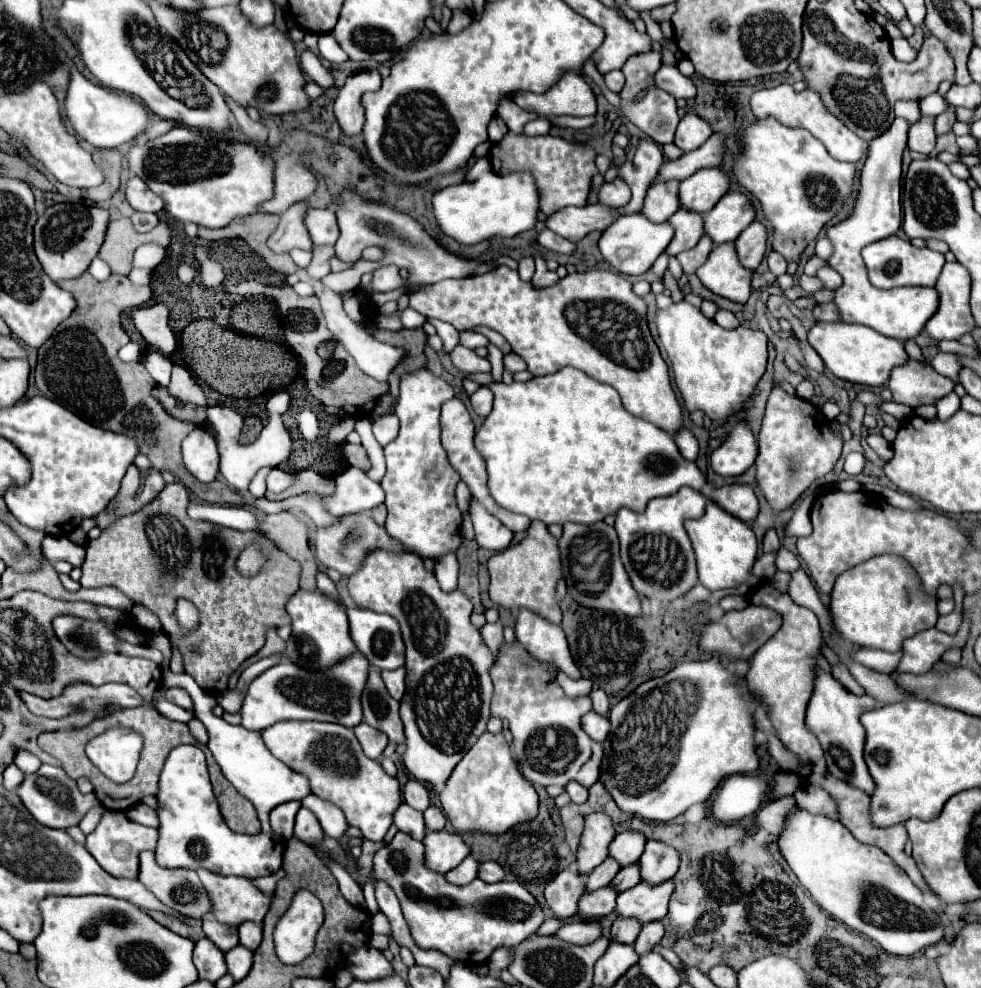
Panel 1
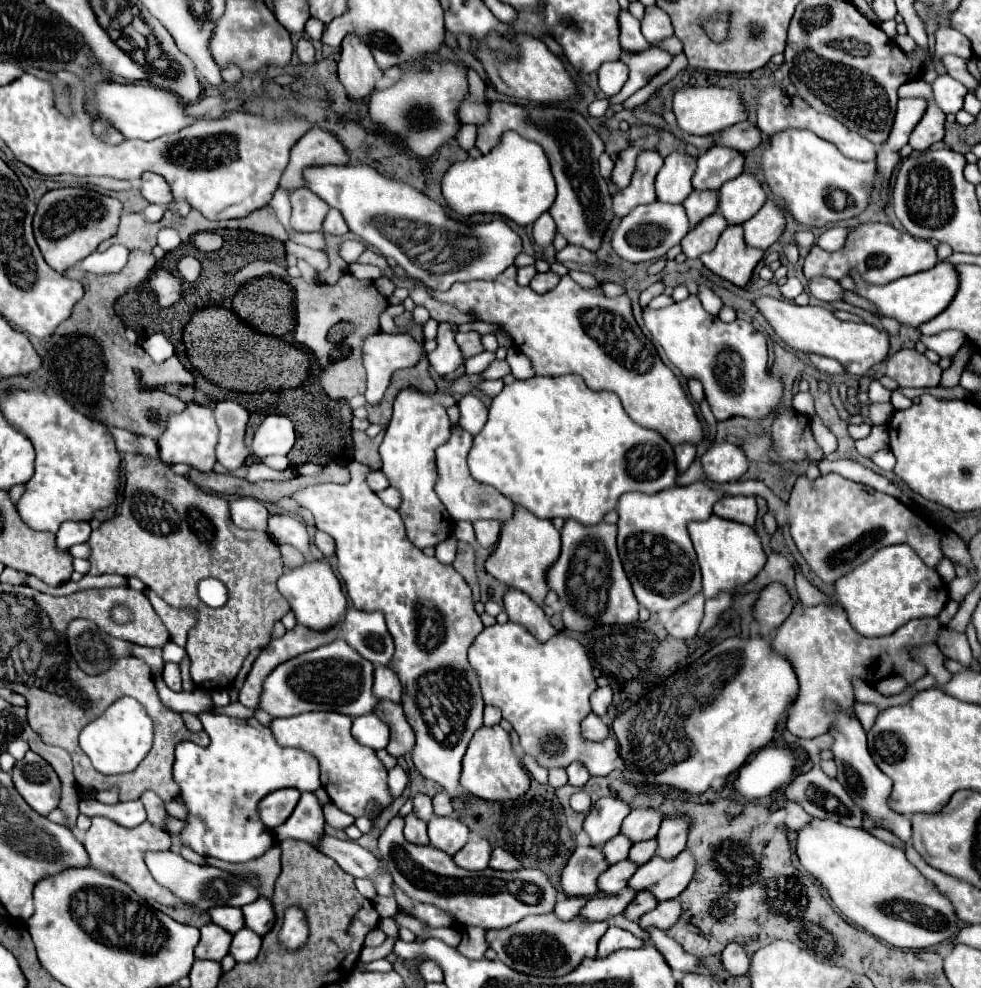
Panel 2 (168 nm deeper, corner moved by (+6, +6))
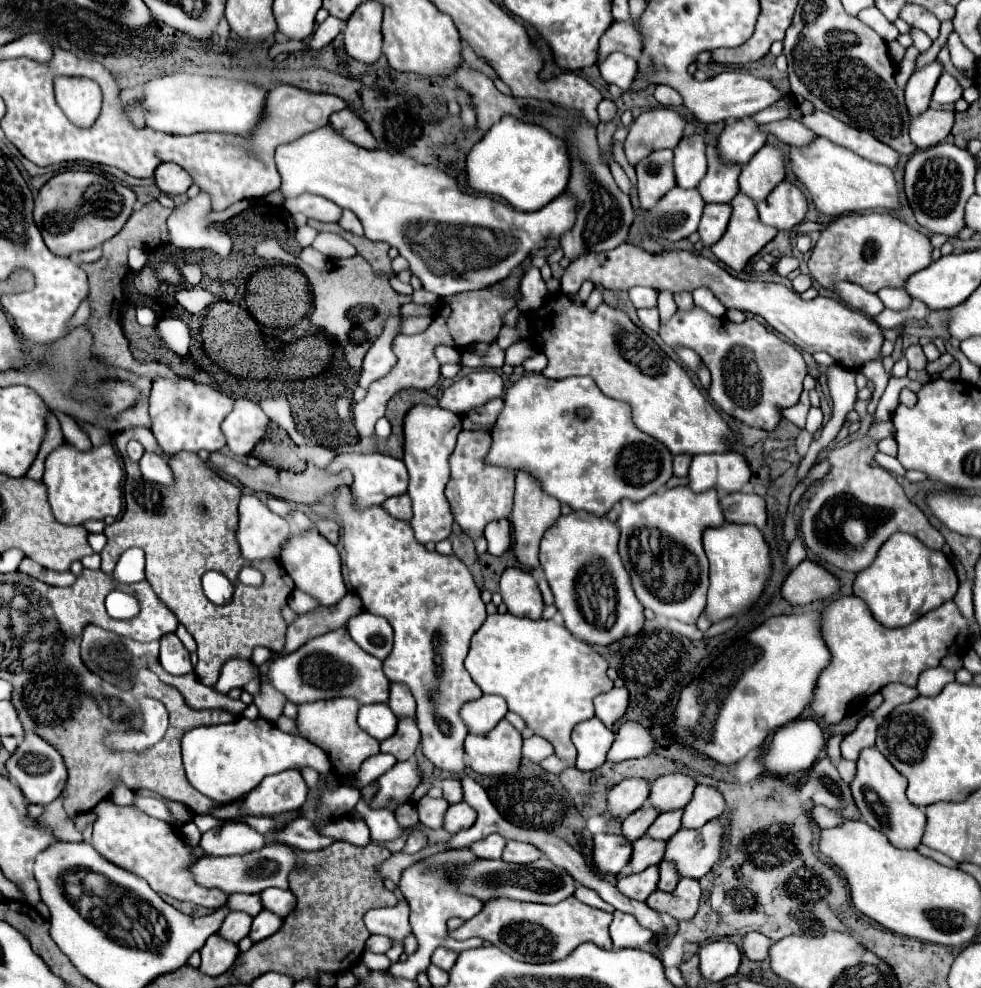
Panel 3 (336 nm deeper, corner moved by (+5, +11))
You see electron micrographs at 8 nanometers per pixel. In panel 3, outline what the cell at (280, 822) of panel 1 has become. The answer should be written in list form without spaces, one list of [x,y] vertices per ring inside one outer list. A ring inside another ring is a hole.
[[[288,769],[262,779],[240,803],[223,805],[209,813],[213,817],[229,820],[238,815],[276,815],[282,811],[296,811],[302,807],[308,795],[308,785],[298,769]]]

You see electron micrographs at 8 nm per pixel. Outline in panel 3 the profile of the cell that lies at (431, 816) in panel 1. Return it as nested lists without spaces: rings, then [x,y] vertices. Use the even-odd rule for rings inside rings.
[[[442,779],[442,791],[444,791],[444,799],[448,803],[460,803],[464,793],[462,793],[462,785],[458,779]]]

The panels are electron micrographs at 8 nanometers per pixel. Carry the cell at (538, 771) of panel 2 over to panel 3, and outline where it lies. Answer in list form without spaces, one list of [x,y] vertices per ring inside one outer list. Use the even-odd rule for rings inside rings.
[[[533,735],[523,740],[522,756],[527,757],[534,763],[540,763],[554,753],[552,745],[542,737]]]

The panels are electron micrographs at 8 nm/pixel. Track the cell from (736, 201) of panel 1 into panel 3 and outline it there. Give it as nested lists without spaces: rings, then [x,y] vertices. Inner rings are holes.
[[[766,143],[740,173],[740,191],[748,193],[754,201],[762,201],[768,193],[786,177],[786,155],[776,147]]]

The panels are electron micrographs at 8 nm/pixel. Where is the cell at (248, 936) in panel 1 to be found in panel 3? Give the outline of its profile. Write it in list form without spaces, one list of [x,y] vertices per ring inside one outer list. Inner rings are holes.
[[[270,887],[270,889],[264,889],[260,895],[262,895],[264,909],[272,909],[274,913],[280,913],[282,917],[286,917],[296,907],[296,897],[290,889]]]

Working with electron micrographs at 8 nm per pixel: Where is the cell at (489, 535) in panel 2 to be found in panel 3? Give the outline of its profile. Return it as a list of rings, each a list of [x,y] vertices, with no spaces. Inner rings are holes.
[[[508,519],[488,523],[484,535],[488,541],[488,553],[492,555],[504,555],[512,547],[512,531]]]

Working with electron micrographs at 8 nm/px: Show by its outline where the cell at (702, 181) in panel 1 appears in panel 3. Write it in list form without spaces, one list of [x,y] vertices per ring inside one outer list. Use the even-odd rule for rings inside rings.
[[[744,117],[724,127],[716,147],[724,161],[744,165],[766,143],[766,139],[768,135],[760,129],[760,125],[752,117]]]

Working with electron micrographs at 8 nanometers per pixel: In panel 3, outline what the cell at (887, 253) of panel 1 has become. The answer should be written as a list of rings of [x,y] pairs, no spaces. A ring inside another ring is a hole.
[[[850,213],[836,217],[820,231],[820,239],[808,259],[808,271],[824,289],[830,291],[834,291],[838,281],[848,281],[876,293],[882,287],[902,287],[910,275],[932,263],[930,255],[930,239],[890,213]]]

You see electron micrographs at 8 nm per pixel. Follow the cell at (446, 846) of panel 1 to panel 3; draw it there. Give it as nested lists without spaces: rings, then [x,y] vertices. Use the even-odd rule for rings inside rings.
[[[460,801],[460,803],[450,805],[450,809],[444,817],[444,829],[454,835],[462,829],[468,829],[474,821],[476,821],[476,811],[466,801]]]

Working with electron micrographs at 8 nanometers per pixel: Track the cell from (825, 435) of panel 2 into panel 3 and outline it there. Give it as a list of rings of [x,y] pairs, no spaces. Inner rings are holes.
[[[876,421],[862,439],[854,439],[842,449],[832,449],[822,455],[832,463],[832,469],[808,499],[800,519],[800,535],[820,563],[858,573],[874,561],[882,543],[896,531],[918,537],[930,549],[940,549],[944,545],[940,531],[934,529],[926,515],[906,499],[896,479],[886,469],[872,465],[878,441],[894,437],[894,433],[896,429],[892,421]]]

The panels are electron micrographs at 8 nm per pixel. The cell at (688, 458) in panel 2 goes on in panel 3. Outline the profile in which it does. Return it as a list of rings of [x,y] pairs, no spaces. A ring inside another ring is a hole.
[[[688,455],[674,457],[674,475],[676,477],[686,477],[688,475],[688,467],[690,467],[690,461],[692,461],[692,457],[688,457]]]

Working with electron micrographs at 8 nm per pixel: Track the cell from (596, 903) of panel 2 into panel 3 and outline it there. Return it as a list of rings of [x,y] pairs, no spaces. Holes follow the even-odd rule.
[[[650,865],[648,869],[640,871],[640,873],[632,873],[632,875],[618,879],[616,887],[620,889],[620,893],[624,893],[636,901],[646,901],[648,895],[656,891],[658,879],[660,879],[660,867]]]

